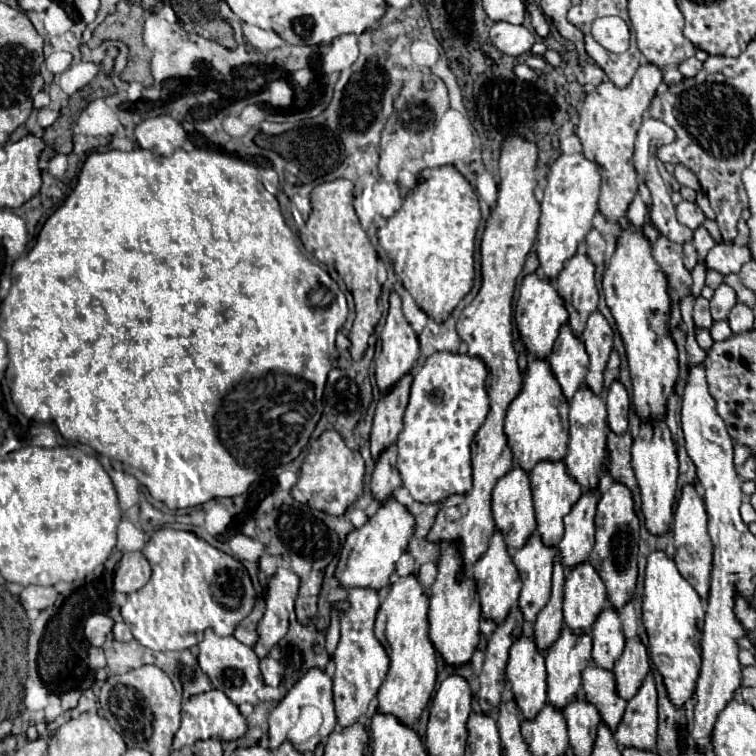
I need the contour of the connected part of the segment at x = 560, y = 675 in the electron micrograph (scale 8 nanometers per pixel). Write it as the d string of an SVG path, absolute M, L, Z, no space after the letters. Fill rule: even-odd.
M564 625L544 657L548 671L548 701L556 709L562 709L580 689L580 673L592 659L592 637L588 633L574 633Z

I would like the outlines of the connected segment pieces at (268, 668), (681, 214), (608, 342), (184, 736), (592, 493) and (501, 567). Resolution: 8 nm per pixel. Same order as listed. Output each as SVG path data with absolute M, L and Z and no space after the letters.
M272 657L260 659L260 671L262 671L262 678L266 685L270 685L270 687L280 685L282 675L284 675L284 667L276 659L272 659Z
M682 201L680 205L676 205L676 217L682 225L686 225L690 229L698 229L706 221L704 211L692 201Z
M594 311L594 313L588 317L586 329L584 329L584 333L582 333L582 341L584 341L586 351L588 351L588 355L590 355L586 385L588 385L596 395L600 395L600 391L602 391L602 371L606 369L608 355L610 355L612 343L614 343L612 327L608 325L606 317L602 317L602 313Z
M212 689L212 691L190 697L182 705L182 725L174 737L174 749L194 745L196 741L209 738L217 738L220 741L236 741L236 739L244 737L246 731L248 731L248 723L246 723L244 715L238 711L238 707L222 691Z
M588 489L580 495L580 499L574 503L572 511L564 517L564 537L558 543L560 557L566 569L572 569L574 565L588 561L590 551L594 547L594 515L596 515L596 503L598 503L598 491Z
M496 531L490 539L490 545L486 549L486 553L472 565L472 575L476 579L476 589L478 589L478 597L482 603L482 617L492 617L496 623L500 623L506 613L510 611L510 607L518 601L520 589L522 589L522 579L520 573L508 553L508 545L504 541L502 531Z

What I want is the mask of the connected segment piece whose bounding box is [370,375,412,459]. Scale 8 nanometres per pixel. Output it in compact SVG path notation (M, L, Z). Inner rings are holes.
M412 375L402 377L380 401L374 415L374 427L370 435L370 453L372 459L378 459L378 455L396 443L398 435L402 433L402 417L408 405L408 393L410 393Z

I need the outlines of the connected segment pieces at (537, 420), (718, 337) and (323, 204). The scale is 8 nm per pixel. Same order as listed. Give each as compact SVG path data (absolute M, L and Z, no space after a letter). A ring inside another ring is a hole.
M536 357L526 371L518 397L510 403L504 423L508 445L524 471L530 471L538 461L558 461L566 455L568 445L568 399L562 393L558 379L546 359Z
M716 321L712 327L710 327L710 335L714 341L726 341L732 337L732 329L728 325L728 321Z
M336 179L328 183L320 183L318 187L312 189L312 212L306 221L304 229L300 231L301 242L312 255L324 263L324 265L336 265L338 275L344 279L348 291L354 297L356 303L356 319L354 319L352 331L348 335L351 346L349 349L353 360L360 360L364 356L368 347L368 337L374 333L376 323L382 317L382 311L378 307L378 297L380 297L380 285L376 281L376 263L378 263L378 253L372 247L368 235L364 233L352 201L354 185L346 179ZM318 225L322 231L318 231ZM336 261L336 263L334 263Z

